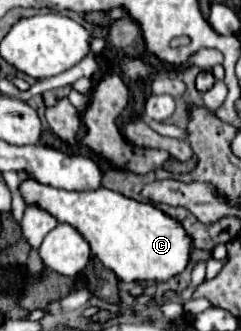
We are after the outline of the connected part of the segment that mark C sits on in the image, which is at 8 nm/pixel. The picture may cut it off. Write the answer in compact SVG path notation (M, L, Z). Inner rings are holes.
M34 179L20 183L20 193L26 203L40 205L60 223L72 225L90 245L92 253L112 267L116 277L128 281L166 281L178 275L188 265L192 241L178 221L164 215L150 203L138 203L110 189L98 191L66 191L42 185Z

